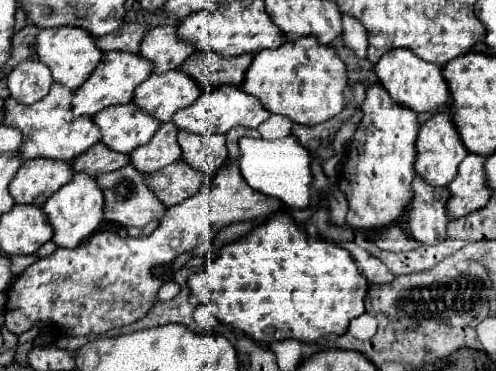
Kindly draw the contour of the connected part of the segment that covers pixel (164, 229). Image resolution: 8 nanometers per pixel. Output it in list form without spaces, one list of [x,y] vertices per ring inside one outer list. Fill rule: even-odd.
[[[227,162],[219,170],[219,174],[209,182],[209,186],[205,186],[193,198],[197,202],[189,202],[189,198],[187,198],[185,202],[167,208],[159,226],[149,236],[121,238],[117,232],[103,230],[103,232],[95,232],[89,240],[85,240],[83,244],[79,244],[73,250],[57,248],[51,256],[39,258],[37,262],[33,262],[29,268],[25,268],[25,274],[17,276],[15,288],[13,288],[13,284],[9,288],[9,296],[7,296],[7,304],[5,304],[5,326],[11,332],[21,334],[21,332],[33,328],[39,320],[43,320],[43,322],[49,320],[49,322],[57,324],[65,336],[85,336],[85,334],[103,334],[111,328],[131,324],[131,322],[143,318],[151,310],[151,306],[157,304],[159,288],[165,282],[157,274],[159,268],[169,266],[179,254],[193,250],[199,244],[213,242],[215,234],[229,224],[253,220],[259,216],[269,216],[283,208],[283,204],[277,198],[265,196],[265,194],[249,188],[249,184],[245,182],[245,178],[239,172],[237,162]]]

